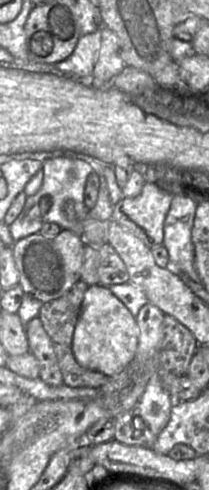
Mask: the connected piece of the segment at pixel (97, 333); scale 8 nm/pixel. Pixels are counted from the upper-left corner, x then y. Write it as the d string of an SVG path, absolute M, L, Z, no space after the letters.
M101 284L89 286L84 294L74 331L73 353L84 368L108 377L122 372L134 359L139 341L139 327L129 309Z

